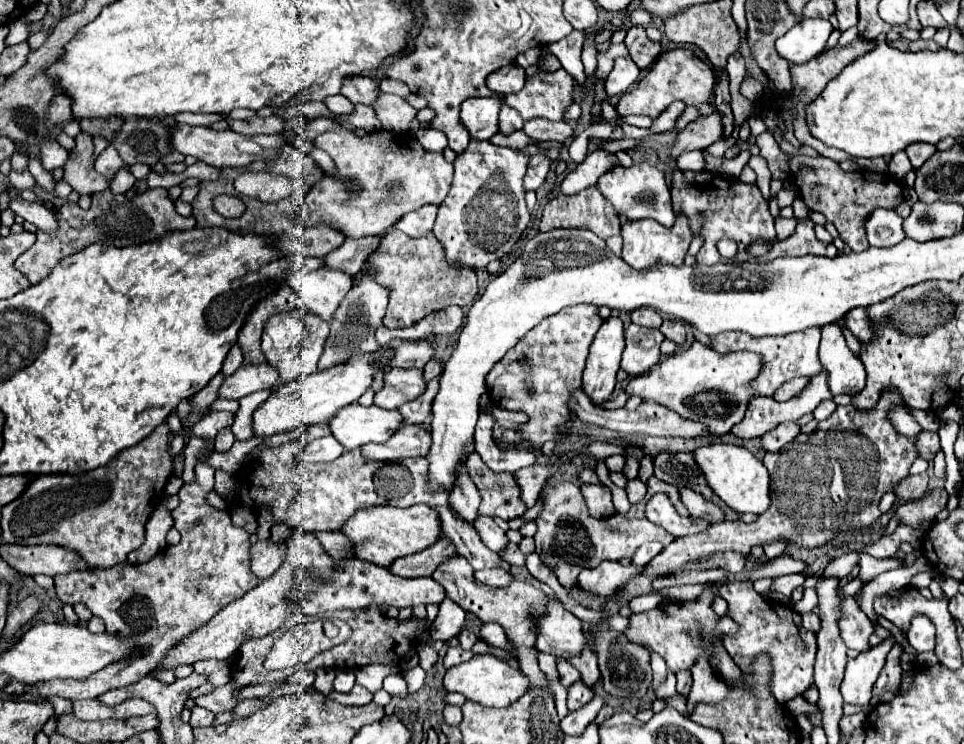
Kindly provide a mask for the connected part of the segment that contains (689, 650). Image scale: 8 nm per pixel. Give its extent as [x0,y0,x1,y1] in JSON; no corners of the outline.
[624,589,722,673]

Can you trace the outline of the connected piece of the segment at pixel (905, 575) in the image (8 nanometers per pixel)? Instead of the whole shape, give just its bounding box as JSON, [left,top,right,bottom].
[862,557,930,627]

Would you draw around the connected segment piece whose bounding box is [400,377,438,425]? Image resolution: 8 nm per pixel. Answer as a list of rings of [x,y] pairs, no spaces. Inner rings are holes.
[[[434,377],[434,379],[428,383],[426,391],[424,391],[418,399],[414,399],[414,401],[410,401],[410,403],[404,403],[404,405],[400,407],[400,413],[404,415],[404,425],[424,423],[424,419],[432,415],[432,401],[434,401],[436,393],[438,393],[438,377]]]

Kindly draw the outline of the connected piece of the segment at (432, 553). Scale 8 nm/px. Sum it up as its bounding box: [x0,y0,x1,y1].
[390,535,458,577]

